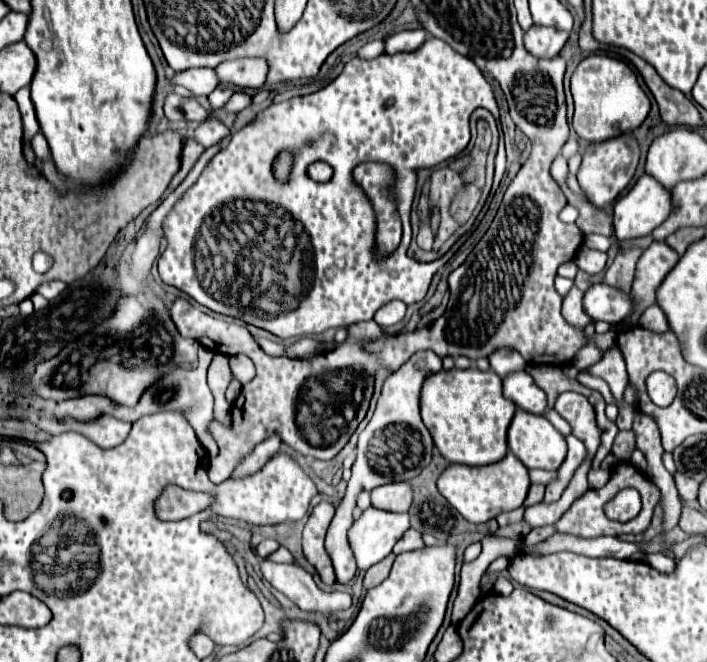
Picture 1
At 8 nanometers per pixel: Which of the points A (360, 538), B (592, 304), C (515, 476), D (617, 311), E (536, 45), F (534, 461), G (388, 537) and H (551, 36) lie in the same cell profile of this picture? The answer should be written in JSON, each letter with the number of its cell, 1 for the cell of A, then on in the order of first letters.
{"A":1,"B":2,"C":3,"D":2,"E":4,"F":5,"G":1,"H":4}

